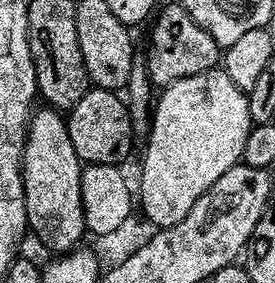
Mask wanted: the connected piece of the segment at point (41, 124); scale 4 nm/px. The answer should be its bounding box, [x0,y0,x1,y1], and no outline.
[23,106,85,253]

